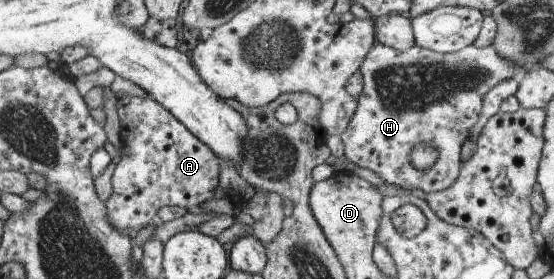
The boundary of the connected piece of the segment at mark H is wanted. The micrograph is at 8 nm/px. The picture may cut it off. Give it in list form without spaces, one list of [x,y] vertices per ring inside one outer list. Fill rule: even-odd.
[[[376,43],[376,45],[370,49],[370,52],[366,55],[365,61],[362,61],[359,68],[359,73],[363,78],[363,91],[357,98],[358,106],[355,109],[354,116],[351,118],[348,128],[338,135],[345,146],[344,156],[358,167],[367,168],[372,170],[374,173],[377,173],[380,178],[384,180],[384,183],[395,185],[404,191],[420,189],[426,194],[440,193],[440,191],[448,189],[448,187],[452,186],[454,181],[456,181],[456,177],[459,177],[460,164],[462,163],[460,158],[461,148],[465,144],[466,140],[468,140],[471,136],[471,130],[475,127],[475,124],[480,118],[480,113],[483,107],[482,102],[483,98],[486,96],[486,93],[488,93],[488,91],[493,89],[496,85],[499,85],[501,82],[516,77],[520,71],[520,65],[502,58],[499,54],[497,54],[497,51],[492,44],[484,48],[478,48],[471,44],[465,49],[450,53],[448,55],[438,54],[437,52],[419,47],[417,44],[407,51],[400,52],[394,50],[393,48],[380,45],[380,43]],[[419,144],[429,144],[430,148],[434,149],[435,153],[438,153],[438,157],[436,157],[434,165],[430,165],[430,168],[416,169],[416,167],[412,167],[410,163],[410,153],[412,149]]]

